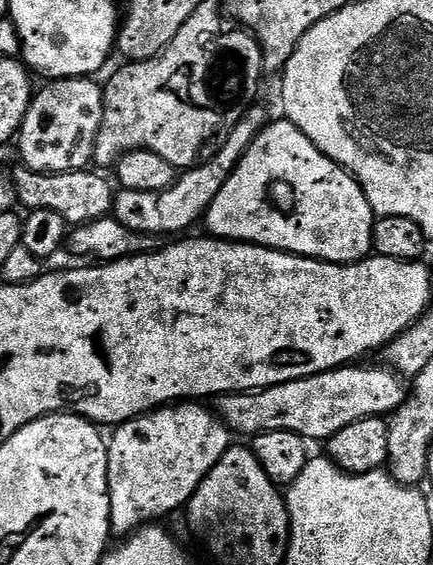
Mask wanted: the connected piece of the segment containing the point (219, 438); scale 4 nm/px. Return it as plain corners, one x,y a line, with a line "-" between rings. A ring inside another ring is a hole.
184,400
178,404
172,404
170,406
162,407
158,410
153,410
149,414
143,414
139,418
131,418
129,421
124,422
114,427
113,433
110,435
109,445
107,448
107,459
109,460
109,508
111,509
111,532
112,535
119,536
130,536
135,533
136,530
143,529
148,524
158,523
159,518
163,518
166,514
171,514
174,510
182,511
186,507
187,503
190,502
191,498
197,492
197,488
205,480
205,476
209,471
214,468
217,464
217,460
221,460
223,453
228,450
233,444
232,431
228,430
223,424
222,418
219,417
218,413
206,410
206,405
200,404
195,400

